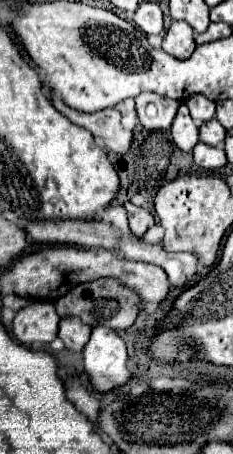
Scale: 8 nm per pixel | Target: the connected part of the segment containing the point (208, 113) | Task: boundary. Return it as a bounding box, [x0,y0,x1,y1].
[185,94,215,124]

